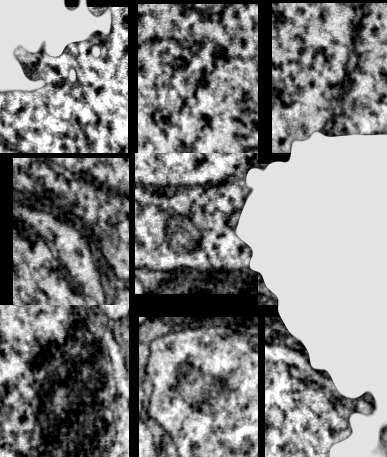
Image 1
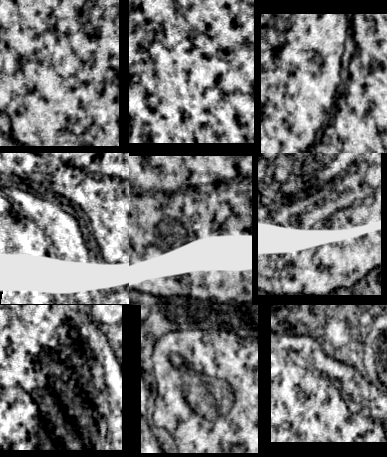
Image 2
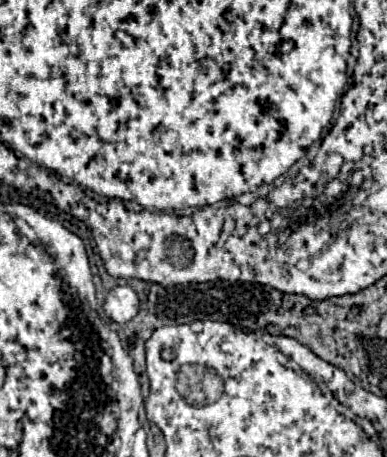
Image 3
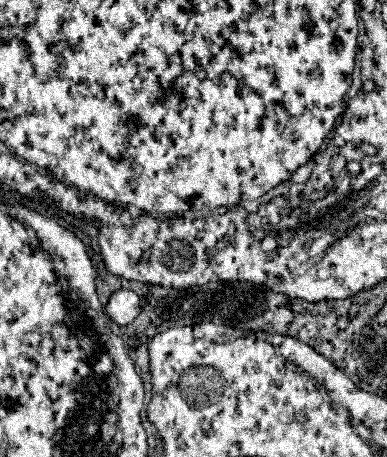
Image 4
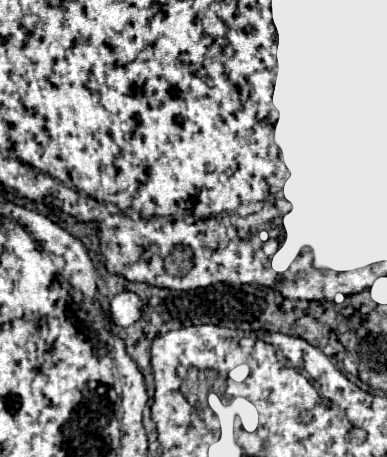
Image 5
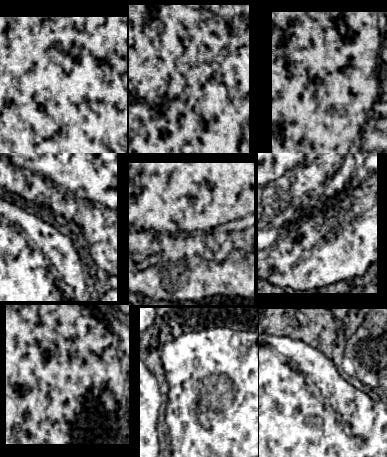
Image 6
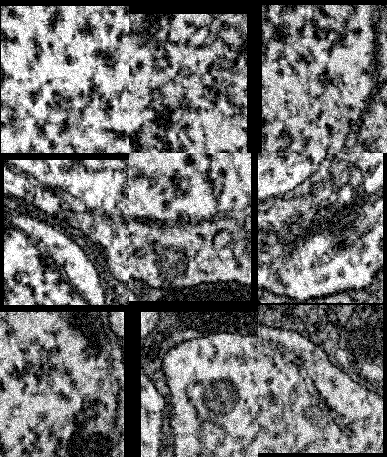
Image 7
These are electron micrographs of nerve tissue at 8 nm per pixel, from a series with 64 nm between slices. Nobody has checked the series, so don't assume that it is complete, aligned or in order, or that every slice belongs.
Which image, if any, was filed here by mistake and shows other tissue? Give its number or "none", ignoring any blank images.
none

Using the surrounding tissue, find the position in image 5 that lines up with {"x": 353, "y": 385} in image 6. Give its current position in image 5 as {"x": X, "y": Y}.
{"x": 352, "y": 381}

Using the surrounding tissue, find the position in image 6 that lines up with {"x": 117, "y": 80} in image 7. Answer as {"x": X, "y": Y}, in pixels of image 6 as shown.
{"x": 114, "y": 90}

